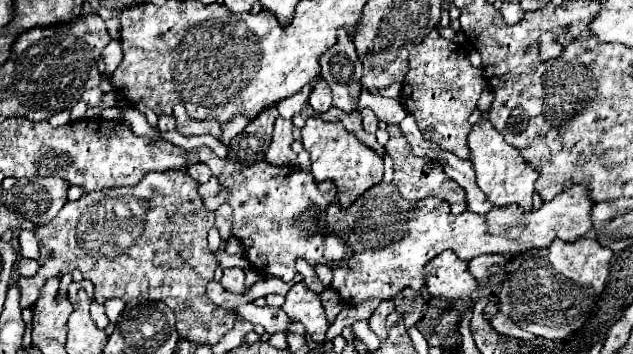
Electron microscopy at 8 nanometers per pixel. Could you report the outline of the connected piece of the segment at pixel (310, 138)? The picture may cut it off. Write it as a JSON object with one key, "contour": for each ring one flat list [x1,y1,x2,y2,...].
{"contour":[[308,118,302,128,302,144,310,154,312,176,316,182,332,180,338,188,338,204,348,208,358,196,362,196,368,188,382,182,384,162,382,158,368,146,364,146,352,132,348,132,340,122,324,122,320,118]]}

